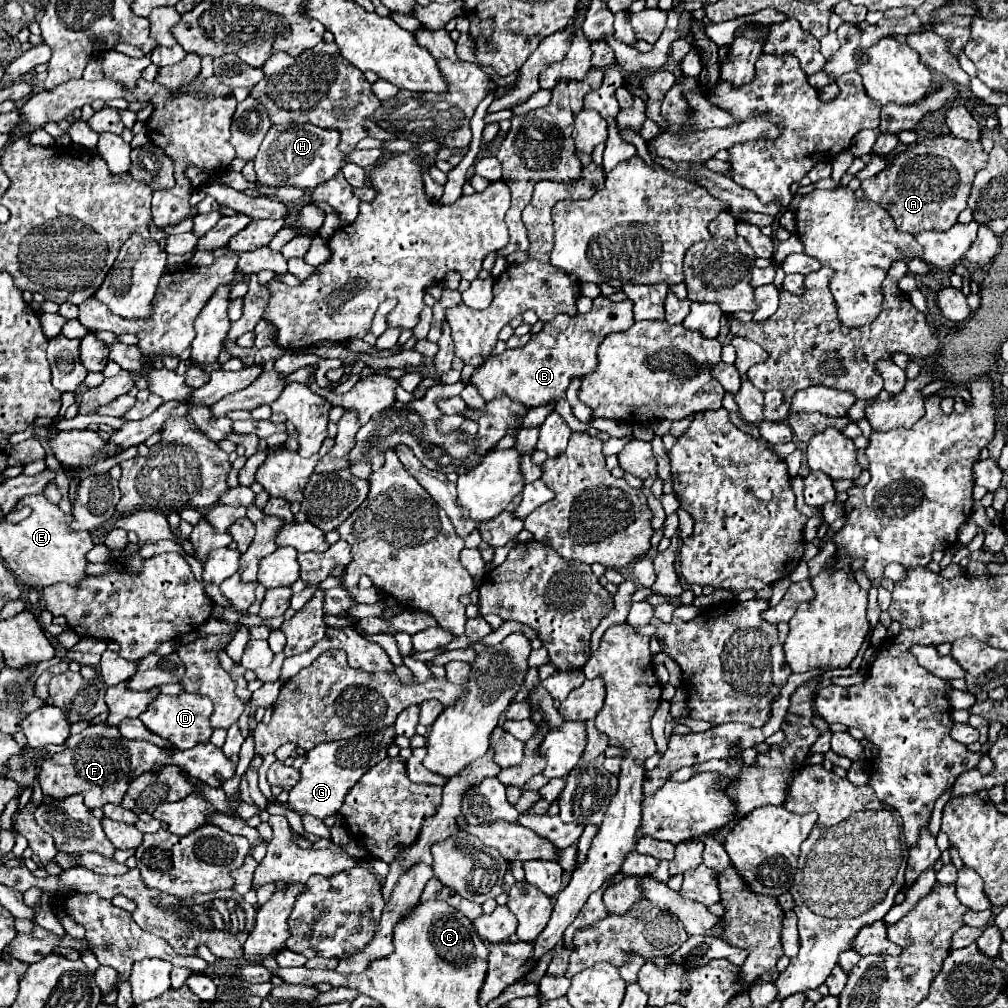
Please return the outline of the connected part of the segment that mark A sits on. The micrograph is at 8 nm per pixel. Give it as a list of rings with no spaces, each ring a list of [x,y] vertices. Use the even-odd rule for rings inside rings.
[[[939,136],[897,154],[893,166],[887,166],[881,174],[867,178],[861,188],[865,190],[865,200],[881,204],[901,232],[919,234],[923,230],[947,230],[967,208],[973,178],[981,168],[985,168],[985,164],[987,154],[979,140],[973,144],[955,136]]]

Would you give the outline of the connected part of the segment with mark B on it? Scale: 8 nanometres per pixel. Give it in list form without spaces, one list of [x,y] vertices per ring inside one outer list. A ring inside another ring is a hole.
[[[603,296],[593,300],[593,308],[587,314],[577,314],[575,318],[559,314],[543,326],[543,330],[523,346],[515,350],[505,350],[503,354],[491,356],[483,366],[471,376],[471,384],[477,386],[485,400],[493,400],[507,394],[511,400],[519,400],[527,408],[557,402],[565,396],[565,390],[575,376],[585,376],[597,368],[597,346],[609,332],[627,330],[633,324],[633,302],[629,298],[621,302],[611,302]]]

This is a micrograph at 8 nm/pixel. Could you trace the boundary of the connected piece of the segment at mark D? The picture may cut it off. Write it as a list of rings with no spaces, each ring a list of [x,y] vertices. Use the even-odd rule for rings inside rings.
[[[179,694],[179,696],[157,696],[155,702],[143,712],[139,718],[149,728],[149,732],[169,740],[175,748],[193,748],[195,744],[205,744],[209,742],[213,728],[211,728],[211,718],[213,714],[213,702],[205,696],[193,696],[193,694]]]

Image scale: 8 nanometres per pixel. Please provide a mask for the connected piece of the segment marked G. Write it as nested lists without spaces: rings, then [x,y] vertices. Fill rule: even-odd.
[[[381,728],[381,732],[359,734],[347,740],[323,742],[307,752],[307,760],[301,766],[301,778],[289,792],[289,806],[297,814],[311,814],[315,818],[327,818],[335,814],[347,796],[347,792],[357,784],[357,780],[381,760],[387,758],[387,748],[393,744],[393,728]]]

